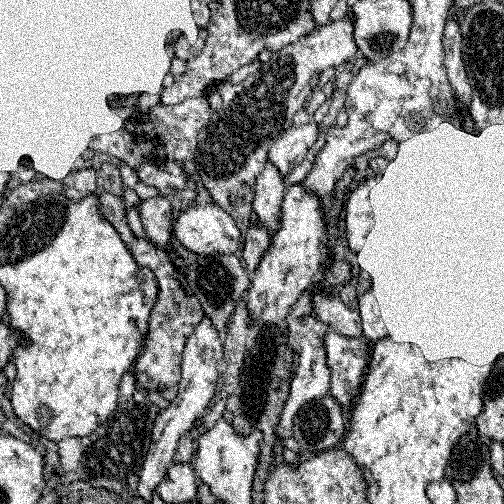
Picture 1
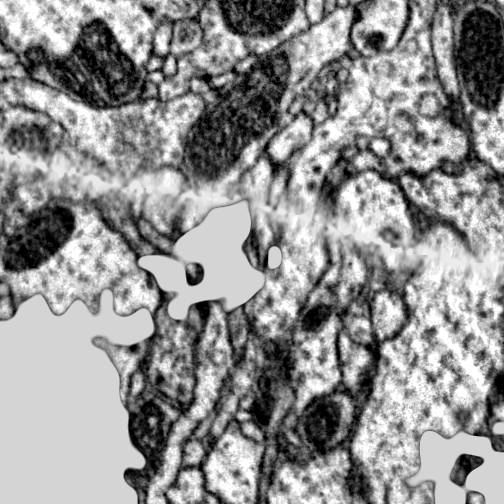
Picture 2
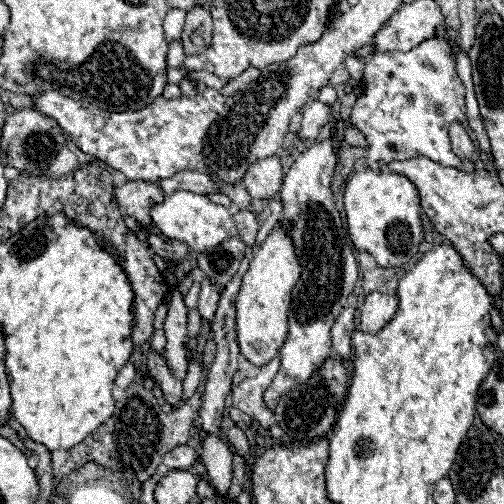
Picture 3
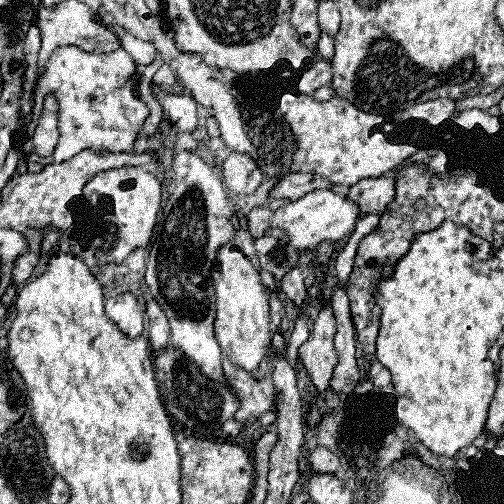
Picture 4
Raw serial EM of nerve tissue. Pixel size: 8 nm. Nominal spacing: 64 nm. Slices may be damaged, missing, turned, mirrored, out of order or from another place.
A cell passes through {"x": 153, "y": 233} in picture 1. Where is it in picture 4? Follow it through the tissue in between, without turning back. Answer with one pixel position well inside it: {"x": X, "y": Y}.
{"x": 373, "y": 194}

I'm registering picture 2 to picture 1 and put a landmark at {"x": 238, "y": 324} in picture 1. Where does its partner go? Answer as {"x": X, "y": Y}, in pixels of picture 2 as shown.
{"x": 248, "y": 326}

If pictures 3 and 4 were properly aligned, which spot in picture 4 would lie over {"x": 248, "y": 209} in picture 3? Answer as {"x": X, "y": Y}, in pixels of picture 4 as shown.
{"x": 255, "y": 209}

